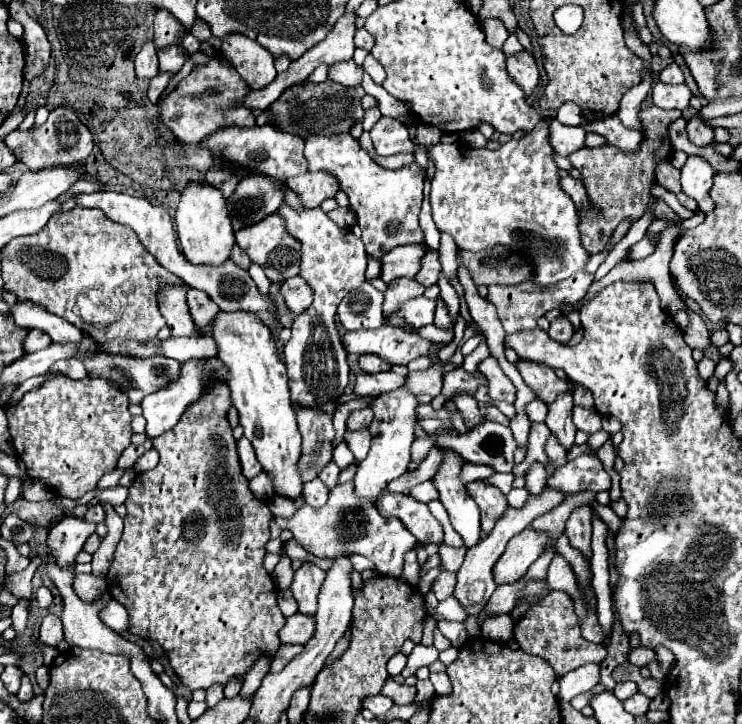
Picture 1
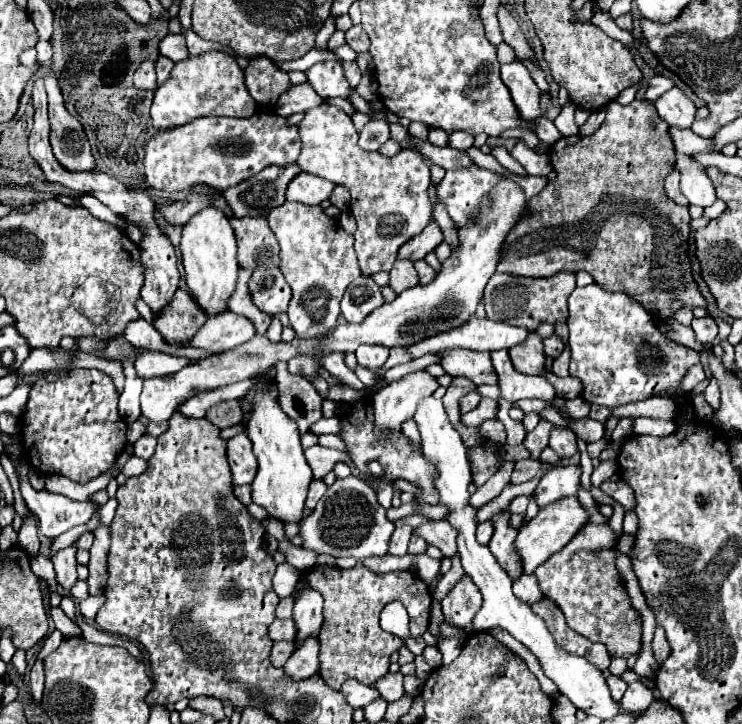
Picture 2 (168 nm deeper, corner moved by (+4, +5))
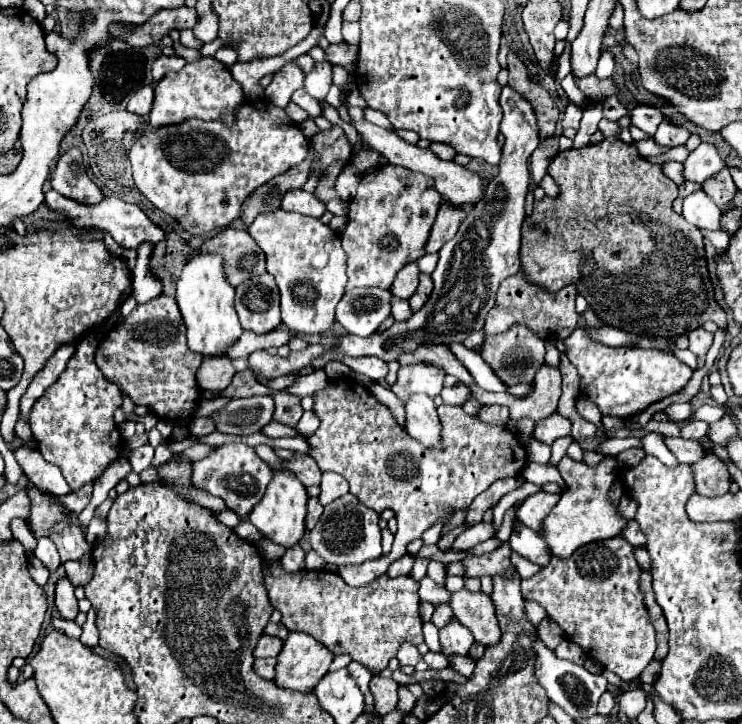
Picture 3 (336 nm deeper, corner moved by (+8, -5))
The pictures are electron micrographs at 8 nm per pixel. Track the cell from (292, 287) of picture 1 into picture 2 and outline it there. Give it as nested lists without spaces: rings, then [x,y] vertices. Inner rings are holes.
[[[257,268],[249,280],[249,294],[261,312],[277,316],[287,312],[291,288],[279,268]]]

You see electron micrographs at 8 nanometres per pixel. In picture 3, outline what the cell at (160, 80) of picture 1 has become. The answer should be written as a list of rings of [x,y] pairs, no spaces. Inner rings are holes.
[[[159,56],[153,64],[153,84],[157,84],[167,72],[177,72],[185,66],[185,58],[181,56]]]

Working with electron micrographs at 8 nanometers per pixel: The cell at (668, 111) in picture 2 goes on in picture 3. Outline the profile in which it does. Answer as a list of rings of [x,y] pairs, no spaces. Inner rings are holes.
[[[663,118],[663,122],[659,124],[655,132],[655,142],[661,146],[671,146],[671,148],[685,144],[687,138],[689,138],[689,130],[685,126],[671,122],[671,118]]]

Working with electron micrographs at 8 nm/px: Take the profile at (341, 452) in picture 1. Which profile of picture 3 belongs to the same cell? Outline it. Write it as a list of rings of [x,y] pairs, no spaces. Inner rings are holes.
[[[325,472],[319,486],[321,486],[319,500],[321,500],[323,506],[329,504],[329,502],[333,502],[335,498],[339,498],[339,496],[343,496],[343,494],[349,492],[349,484],[345,482],[345,478],[339,476],[339,474],[335,474],[335,472]]]

